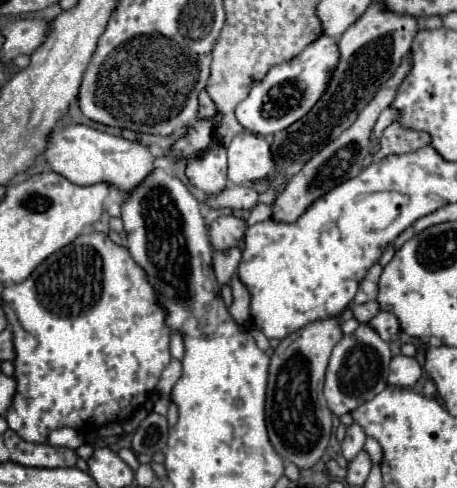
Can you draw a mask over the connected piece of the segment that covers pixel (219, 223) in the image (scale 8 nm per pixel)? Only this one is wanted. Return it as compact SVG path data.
M221 216L209 226L209 238L213 250L229 250L233 246L239 246L245 236L247 224L239 220L237 216Z

